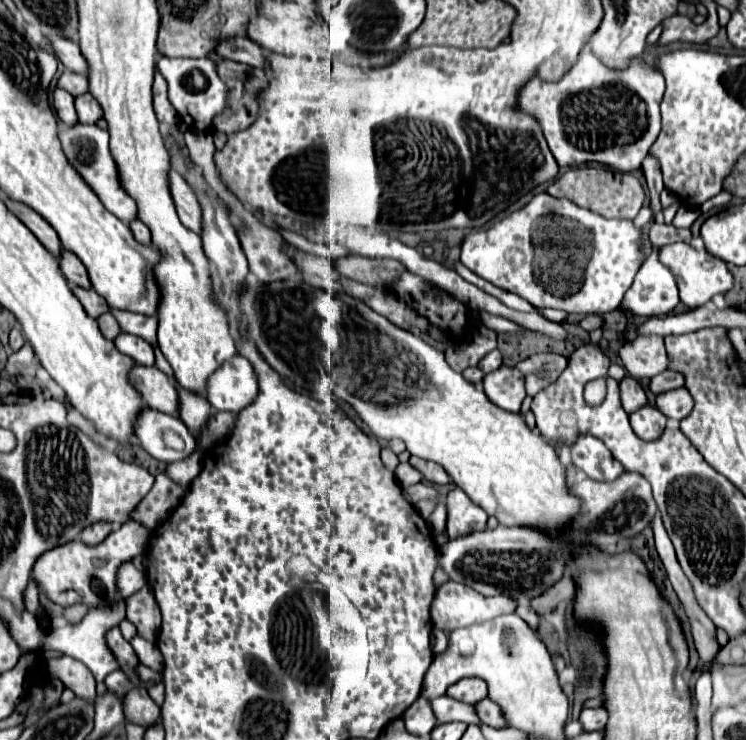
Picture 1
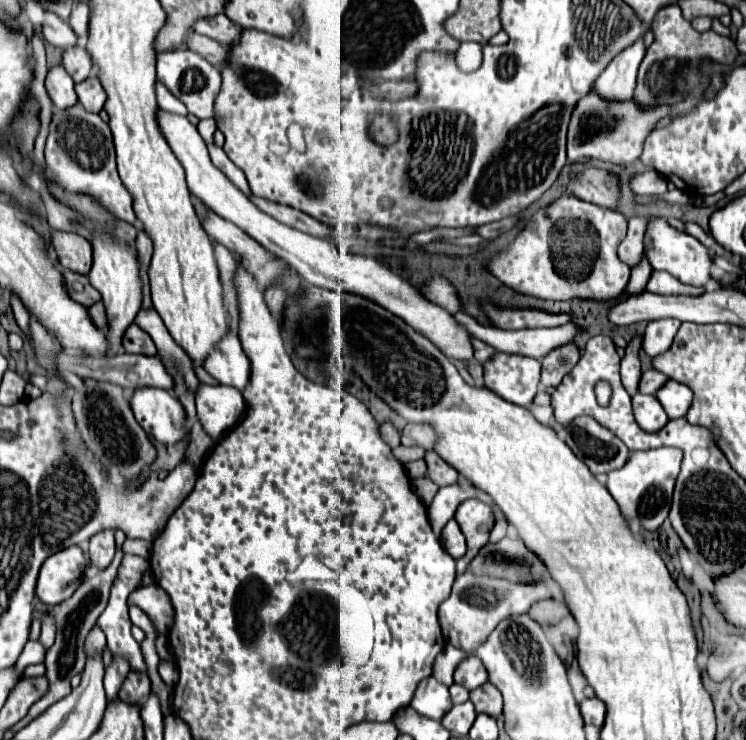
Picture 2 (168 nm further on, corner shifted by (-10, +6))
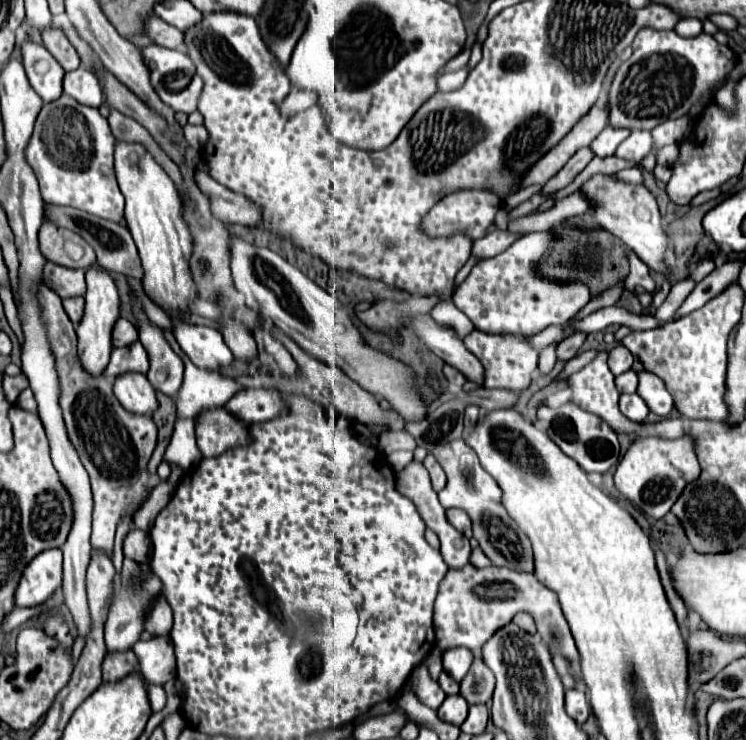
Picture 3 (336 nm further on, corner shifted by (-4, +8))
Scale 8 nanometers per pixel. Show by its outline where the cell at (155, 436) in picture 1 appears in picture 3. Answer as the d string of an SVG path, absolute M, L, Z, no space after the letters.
M121 374L121 378L115 380L113 388L121 406L131 414L153 416L159 408L157 392L143 374Z

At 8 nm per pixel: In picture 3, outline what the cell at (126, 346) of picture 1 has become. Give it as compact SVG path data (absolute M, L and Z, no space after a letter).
M119 318L115 328L113 328L113 346L123 348L123 346L131 346L137 340L139 340L137 338L137 328L129 320Z

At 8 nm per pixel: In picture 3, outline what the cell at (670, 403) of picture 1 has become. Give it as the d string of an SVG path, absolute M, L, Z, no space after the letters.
M645 370L641 372L641 382L639 382L637 394L645 400L649 410L653 414L659 414L659 416L669 416L673 406L675 406L673 396L665 388L665 382L659 376L645 372Z

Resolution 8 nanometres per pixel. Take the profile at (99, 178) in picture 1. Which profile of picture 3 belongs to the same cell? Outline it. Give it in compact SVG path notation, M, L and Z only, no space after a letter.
M67 94L55 102L43 104L35 122L33 138L25 150L27 162L33 166L33 172L37 172L43 200L121 222L123 194L113 172L113 144L115 138L109 124L97 108L81 106Z

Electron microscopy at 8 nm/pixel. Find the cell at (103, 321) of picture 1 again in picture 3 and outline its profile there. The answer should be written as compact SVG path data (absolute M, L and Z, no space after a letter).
M67 298L67 300L63 300L63 308L65 308L67 316L71 318L73 326L79 326L79 322L81 322L81 318L83 318L85 300L83 300L83 298Z

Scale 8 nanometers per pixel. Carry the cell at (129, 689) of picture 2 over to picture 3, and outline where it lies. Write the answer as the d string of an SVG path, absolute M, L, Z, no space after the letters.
M133 650L105 656L103 682L119 682L133 672L137 672L137 656L133 654Z

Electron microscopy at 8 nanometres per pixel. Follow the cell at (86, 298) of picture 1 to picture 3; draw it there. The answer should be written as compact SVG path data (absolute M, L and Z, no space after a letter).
M45 264L45 286L61 298L73 298L85 294L85 272L63 268L59 264Z

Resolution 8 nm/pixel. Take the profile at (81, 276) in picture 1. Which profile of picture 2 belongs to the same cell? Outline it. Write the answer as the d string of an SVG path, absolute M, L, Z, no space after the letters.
M53 232L51 246L55 248L57 260L63 268L77 274L87 274L91 270L91 242L73 232Z

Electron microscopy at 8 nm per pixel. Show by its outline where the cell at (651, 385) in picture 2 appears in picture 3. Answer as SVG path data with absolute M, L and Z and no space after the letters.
M629 370L629 372L621 374L621 376L617 376L615 382L617 382L617 390L621 394L633 394L633 392L637 392L639 378L637 378L637 372L635 370Z

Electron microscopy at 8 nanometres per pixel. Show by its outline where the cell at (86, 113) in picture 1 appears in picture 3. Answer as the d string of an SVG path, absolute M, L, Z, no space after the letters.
M83 66L75 72L67 72L63 78L63 92L75 98L83 106L99 108L103 104L103 90L99 84L99 78L85 70Z

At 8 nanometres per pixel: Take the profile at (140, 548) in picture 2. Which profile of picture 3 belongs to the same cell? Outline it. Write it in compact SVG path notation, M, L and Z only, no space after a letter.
M125 558L123 560L123 584L121 584L121 590L117 592L117 598L115 598L115 604L111 606L111 612L107 616L107 622L105 622L105 644L107 644L107 652L125 652L129 650L137 640L139 640L139 634L143 632L143 618L149 610L149 604L155 596L161 594L161 582L157 582L157 576L155 574L149 574L149 578L145 582L141 582L141 586L137 590L129 590L127 584L129 580L139 572L139 566L135 560L131 558Z

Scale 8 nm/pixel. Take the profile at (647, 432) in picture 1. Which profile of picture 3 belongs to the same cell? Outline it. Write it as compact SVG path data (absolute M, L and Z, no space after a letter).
M621 394L621 402L619 402L619 410L635 422L643 422L649 414L647 404L639 398L639 394Z

